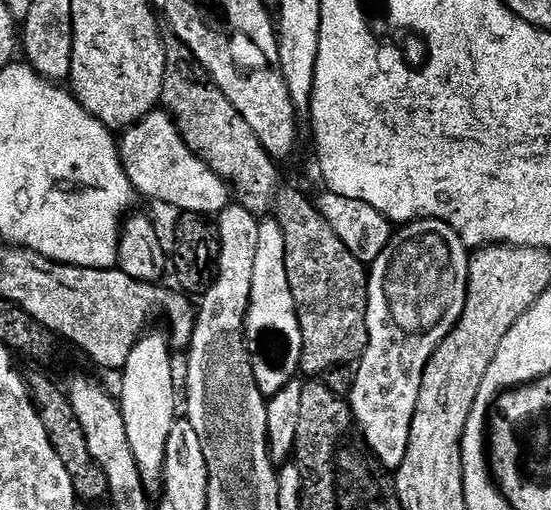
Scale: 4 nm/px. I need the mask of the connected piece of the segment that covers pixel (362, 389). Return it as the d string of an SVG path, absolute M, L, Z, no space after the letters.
M418 218L401 225L392 235L386 249L370 264L368 275L368 347L364 349L355 367L354 388L350 405L352 417L368 444L368 449L389 472L400 469L406 460L406 448L410 444L410 428L418 404L418 392L422 388L422 376L432 353L446 340L446 336L458 324L468 299L469 247L450 224L437 218Z

